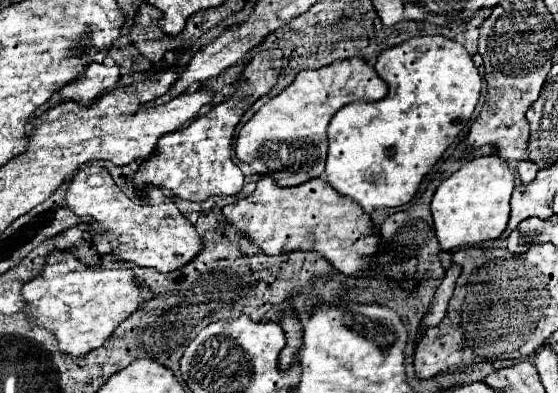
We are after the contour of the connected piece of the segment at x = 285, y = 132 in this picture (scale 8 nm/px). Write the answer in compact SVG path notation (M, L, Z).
M361 58L337 60L317 70L303 70L291 86L271 98L241 128L237 138L237 158L247 162L261 176L273 176L279 186L299 186L319 178L325 170L327 156L327 124L333 114L349 102L381 100L389 92L387 84L377 76L375 68Z

